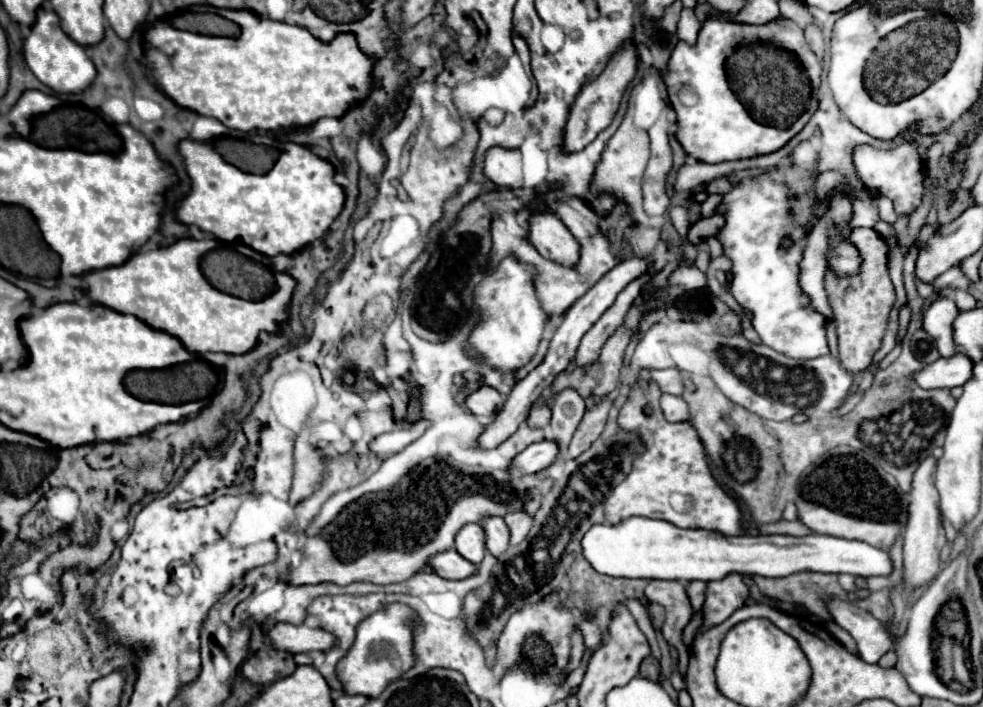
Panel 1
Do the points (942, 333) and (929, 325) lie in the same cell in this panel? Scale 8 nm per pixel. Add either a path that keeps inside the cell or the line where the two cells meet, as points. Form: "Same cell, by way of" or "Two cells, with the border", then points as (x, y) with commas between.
Same cell, by way of (937, 328)

